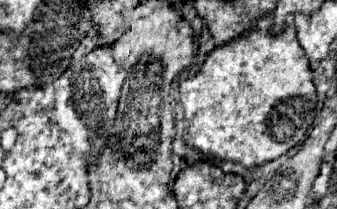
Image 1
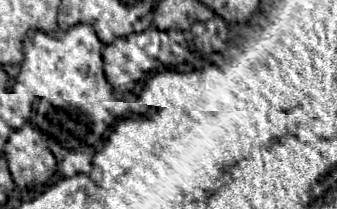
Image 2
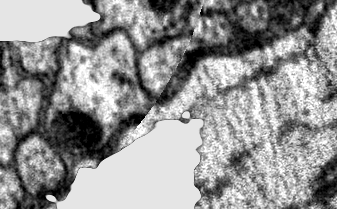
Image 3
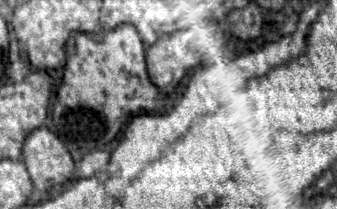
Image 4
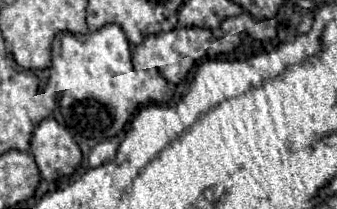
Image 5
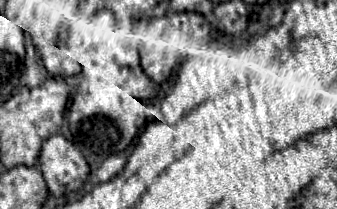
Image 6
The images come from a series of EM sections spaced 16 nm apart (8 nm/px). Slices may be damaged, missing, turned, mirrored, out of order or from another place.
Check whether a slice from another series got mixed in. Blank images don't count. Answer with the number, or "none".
1

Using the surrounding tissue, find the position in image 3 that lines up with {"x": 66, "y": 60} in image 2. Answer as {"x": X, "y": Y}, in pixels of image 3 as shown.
{"x": 101, "y": 68}

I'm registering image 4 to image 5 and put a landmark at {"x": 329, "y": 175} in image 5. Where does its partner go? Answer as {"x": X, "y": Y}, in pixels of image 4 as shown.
{"x": 315, "y": 175}

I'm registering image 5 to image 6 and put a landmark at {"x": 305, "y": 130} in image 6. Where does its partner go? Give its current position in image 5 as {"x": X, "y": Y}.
{"x": 321, "y": 132}

